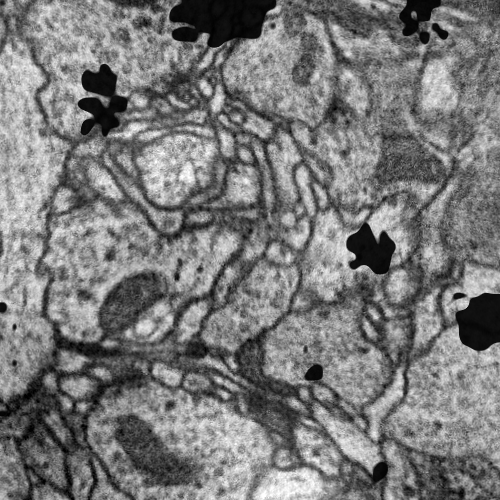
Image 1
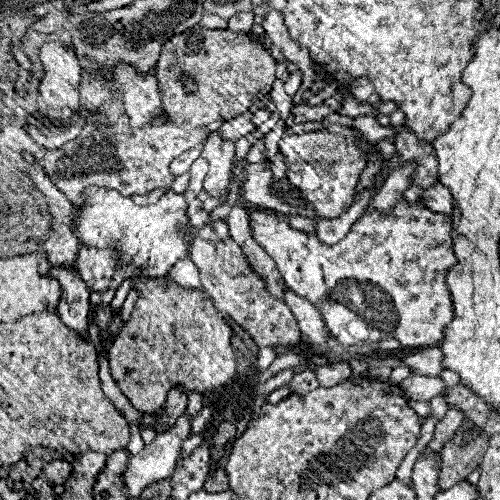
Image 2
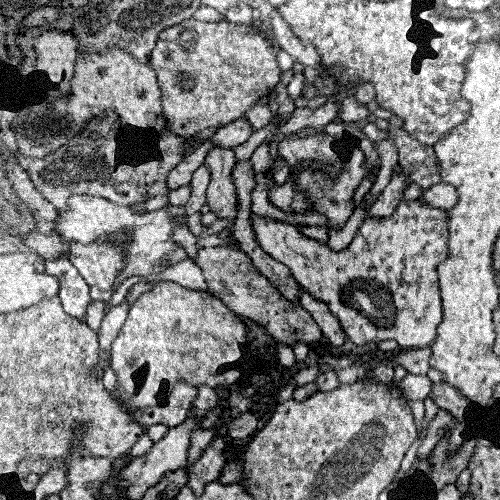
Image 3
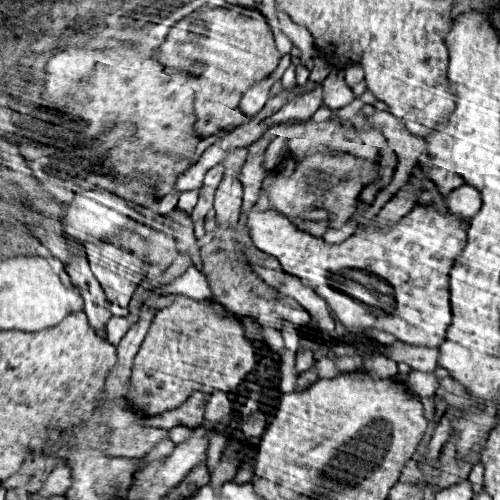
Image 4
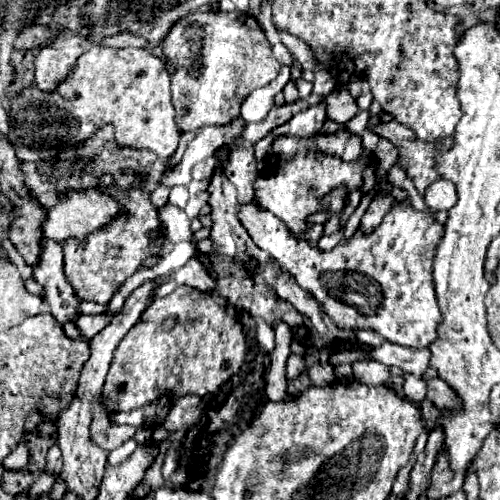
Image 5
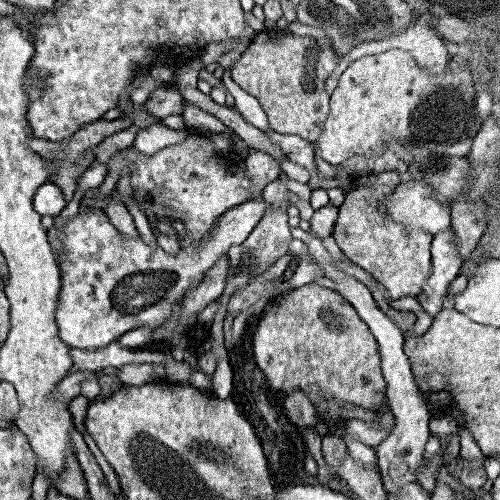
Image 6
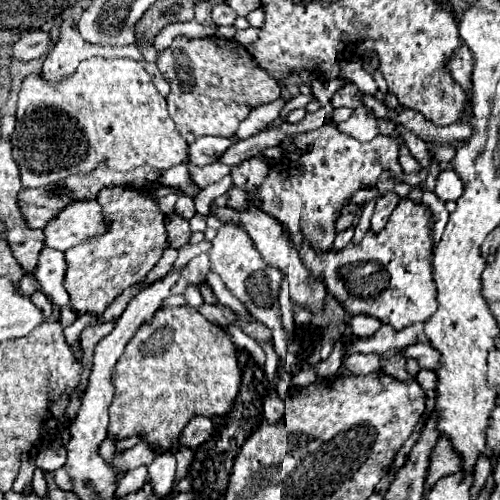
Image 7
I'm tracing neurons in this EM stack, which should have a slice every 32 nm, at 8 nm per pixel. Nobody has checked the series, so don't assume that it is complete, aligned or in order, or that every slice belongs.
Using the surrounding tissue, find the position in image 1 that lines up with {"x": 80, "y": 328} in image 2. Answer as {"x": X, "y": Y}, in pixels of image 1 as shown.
{"x": 422, "y": 339}

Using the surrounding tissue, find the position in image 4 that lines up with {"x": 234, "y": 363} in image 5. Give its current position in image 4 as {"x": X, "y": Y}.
{"x": 245, "y": 363}

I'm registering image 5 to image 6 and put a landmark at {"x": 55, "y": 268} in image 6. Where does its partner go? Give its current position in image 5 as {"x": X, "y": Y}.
{"x": 436, "y": 265}

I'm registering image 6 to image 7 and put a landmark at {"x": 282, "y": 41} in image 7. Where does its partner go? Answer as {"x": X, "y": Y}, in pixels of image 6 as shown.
{"x": 226, "y": 19}

